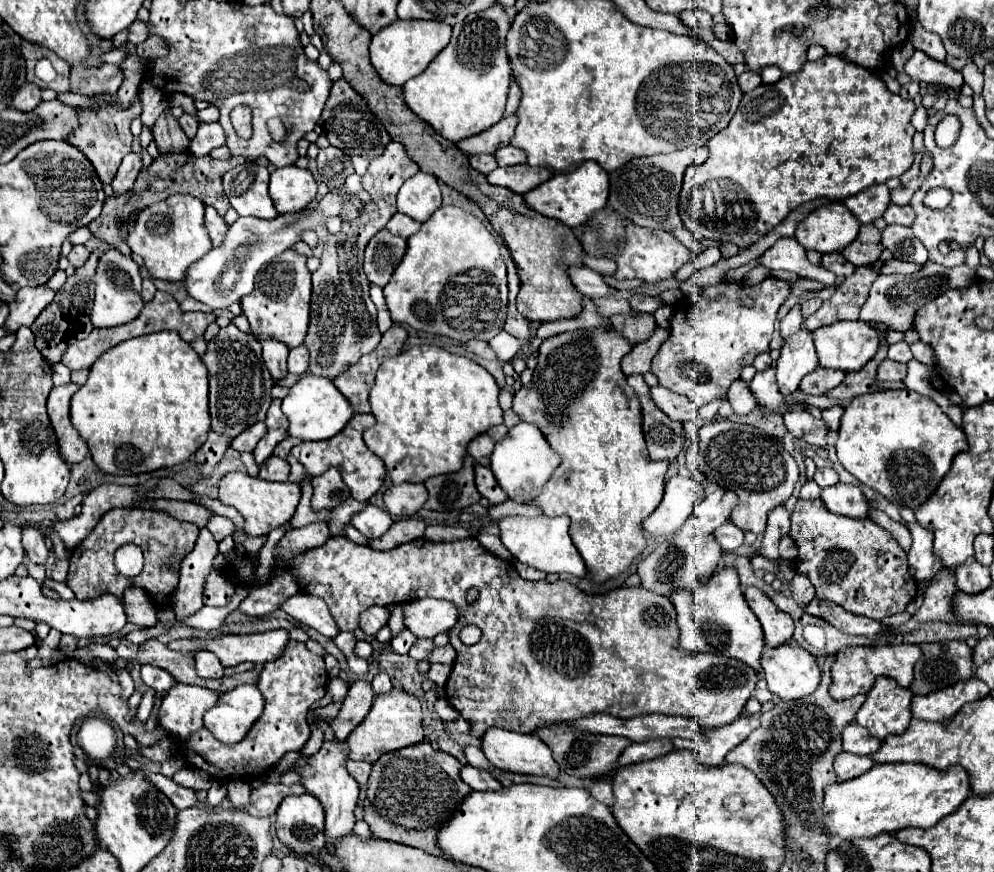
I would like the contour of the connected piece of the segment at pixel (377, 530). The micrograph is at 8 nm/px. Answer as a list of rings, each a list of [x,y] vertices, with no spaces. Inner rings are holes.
[[[368,503],[362,511],[358,511],[352,517],[350,523],[368,539],[376,539],[388,531],[388,527],[392,525],[392,515],[384,509],[378,509]]]

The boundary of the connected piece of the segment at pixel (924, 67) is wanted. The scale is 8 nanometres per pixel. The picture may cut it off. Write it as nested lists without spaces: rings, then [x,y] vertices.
[[[914,51],[914,55],[904,65],[904,71],[916,83],[938,83],[938,85],[946,85],[952,89],[960,89],[964,85],[960,71],[952,69],[950,65],[942,61],[928,57],[922,51]]]

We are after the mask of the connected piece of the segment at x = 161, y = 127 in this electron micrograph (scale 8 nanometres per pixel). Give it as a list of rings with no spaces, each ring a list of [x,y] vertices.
[[[162,113],[160,119],[156,121],[154,141],[158,145],[160,155],[184,153],[184,151],[188,151],[188,145],[190,145],[190,139],[184,135],[178,121],[168,113]]]

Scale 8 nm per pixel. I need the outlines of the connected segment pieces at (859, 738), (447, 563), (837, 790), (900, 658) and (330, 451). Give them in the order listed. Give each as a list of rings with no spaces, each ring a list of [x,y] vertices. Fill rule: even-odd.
[[[848,723],[844,727],[842,745],[844,745],[844,751],[856,753],[856,755],[872,755],[880,749],[880,741],[868,735],[868,731],[864,731],[864,727],[860,727],[858,723]]]
[[[330,537],[322,547],[316,547],[316,549],[310,549],[310,551],[298,555],[294,559],[292,571],[296,573],[296,579],[298,579],[302,591],[314,593],[314,595],[318,595],[318,597],[322,597],[326,601],[326,605],[330,609],[330,615],[334,617],[334,621],[336,621],[340,631],[354,631],[358,627],[360,611],[364,611],[364,609],[368,609],[372,605],[388,607],[392,603],[408,603],[408,601],[414,601],[414,599],[424,599],[424,597],[452,601],[458,607],[460,617],[458,617],[456,625],[448,631],[448,637],[450,637],[452,647],[458,651],[458,657],[454,661],[452,673],[450,673],[450,677],[446,681],[446,699],[470,723],[470,735],[472,737],[482,737],[488,727],[502,727],[502,729],[510,729],[510,731],[518,731],[518,733],[532,733],[532,731],[536,731],[536,729],[540,729],[544,725],[550,725],[550,723],[576,721],[576,719],[582,719],[582,717],[588,717],[588,715],[594,715],[594,713],[610,713],[610,715],[616,715],[620,719],[632,719],[632,717],[638,717],[638,715],[662,713],[662,715],[692,717],[692,719],[696,719],[706,729],[722,727],[722,725],[732,723],[742,713],[742,709],[744,709],[746,701],[752,697],[752,693],[756,689],[756,681],[758,681],[758,675],[750,667],[744,667],[744,663],[740,663],[736,659],[722,659],[720,655],[704,655],[704,653],[684,651],[680,647],[680,641],[678,641],[680,631],[678,631],[678,625],[676,625],[676,609],[674,609],[674,605],[670,603],[668,597],[650,593],[644,587],[618,587],[618,589],[608,591],[604,595],[588,595],[588,593],[580,591],[576,585],[572,585],[568,581],[562,581],[562,579],[558,579],[556,583],[526,581],[526,579],[522,579],[518,575],[514,565],[510,565],[508,561],[488,553],[478,543],[478,539],[474,539],[474,537],[462,539],[462,541],[458,539],[458,541],[450,541],[450,543],[432,543],[432,541],[426,541],[426,539],[414,539],[410,543],[402,543],[396,549],[390,549],[390,551],[374,551],[368,545],[364,547],[364,545],[352,543],[348,537]],[[470,587],[476,587],[480,591],[480,599],[474,601],[472,605],[466,603],[466,591]],[[468,623],[474,623],[474,625],[478,625],[482,629],[482,639],[476,645],[472,645],[472,647],[466,647],[458,639],[460,629],[464,625],[468,625]]]
[[[920,763],[874,765],[872,771],[866,771],[860,777],[834,783],[824,789],[824,833],[828,837],[840,837],[844,841],[850,841],[850,839],[872,839],[880,833],[896,833],[904,827],[932,827],[942,817],[956,811],[956,807],[960,807],[968,795],[970,795],[968,773],[962,767],[950,767],[948,771],[938,771],[934,767]]]
[[[856,645],[856,647],[842,647],[836,653],[836,661],[830,669],[832,673],[832,683],[828,693],[834,699],[848,699],[854,697],[858,693],[868,693],[868,689],[872,687],[874,679],[884,675],[884,677],[892,677],[896,679],[896,683],[900,687],[908,687],[908,683],[912,683],[912,671],[914,671],[914,663],[920,659],[922,651],[918,645]]]
[[[354,415],[348,425],[334,435],[328,441],[304,441],[296,447],[292,447],[292,455],[306,467],[310,477],[322,475],[324,471],[328,471],[328,467],[336,467],[344,479],[344,483],[348,485],[352,497],[356,501],[368,501],[384,483],[386,477],[386,469],[384,463],[380,459],[376,459],[368,447],[362,441],[362,433],[374,425],[374,415]]]

